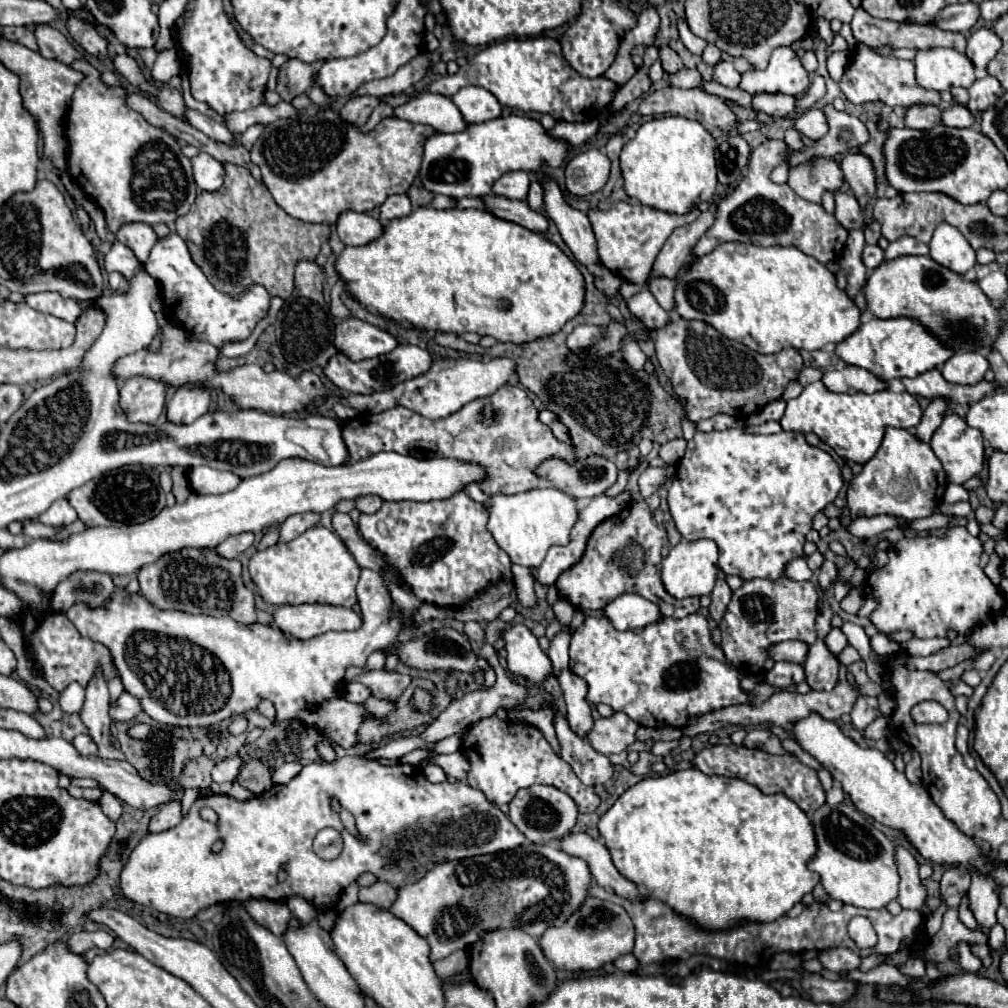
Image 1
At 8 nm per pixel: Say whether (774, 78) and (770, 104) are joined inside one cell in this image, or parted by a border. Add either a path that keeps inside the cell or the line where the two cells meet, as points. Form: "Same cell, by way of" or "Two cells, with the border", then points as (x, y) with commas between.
Two cells, with the border (753, 96), (755, 94), (760, 93), (783, 93), (784, 95), (796, 96), (798, 98)

